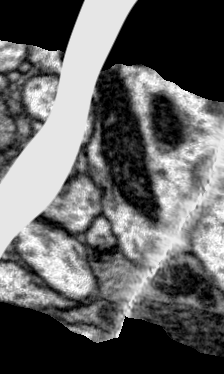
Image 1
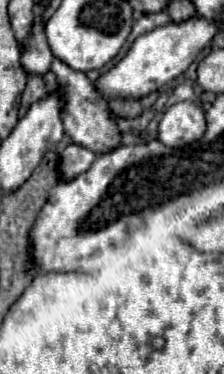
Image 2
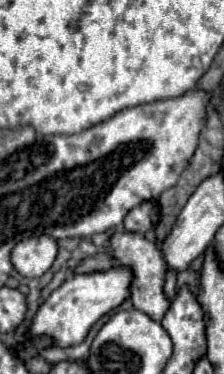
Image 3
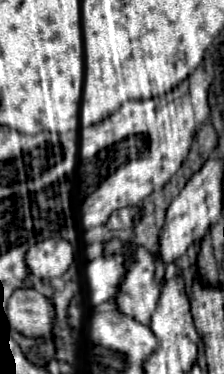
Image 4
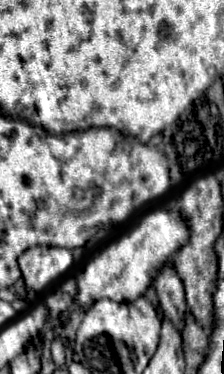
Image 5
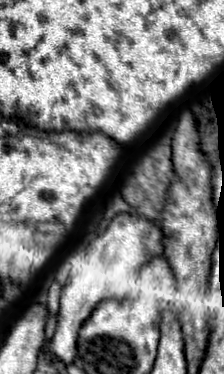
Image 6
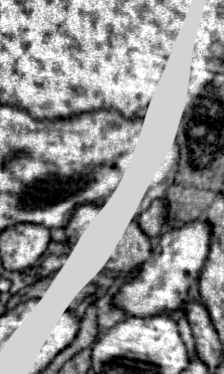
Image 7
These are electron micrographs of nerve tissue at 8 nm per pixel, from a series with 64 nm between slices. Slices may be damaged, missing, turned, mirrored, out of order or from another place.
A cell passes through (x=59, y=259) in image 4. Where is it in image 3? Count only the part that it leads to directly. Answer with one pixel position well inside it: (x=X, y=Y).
(x=33, y=257)

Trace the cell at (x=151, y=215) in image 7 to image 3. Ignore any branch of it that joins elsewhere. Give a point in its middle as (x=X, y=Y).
(x=143, y=218)

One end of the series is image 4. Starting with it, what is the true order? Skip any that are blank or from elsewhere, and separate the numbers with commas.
4, 3, 2, 1, 7, 5, 6

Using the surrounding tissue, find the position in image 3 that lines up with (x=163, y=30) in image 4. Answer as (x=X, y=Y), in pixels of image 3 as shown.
(x=177, y=31)

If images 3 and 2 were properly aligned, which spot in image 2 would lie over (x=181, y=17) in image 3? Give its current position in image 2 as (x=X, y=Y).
(x=49, y=352)

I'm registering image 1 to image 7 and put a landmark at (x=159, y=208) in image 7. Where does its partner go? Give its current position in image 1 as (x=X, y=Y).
(x=110, y=243)

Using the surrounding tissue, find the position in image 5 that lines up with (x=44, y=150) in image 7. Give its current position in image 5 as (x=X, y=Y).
(x=63, y=167)

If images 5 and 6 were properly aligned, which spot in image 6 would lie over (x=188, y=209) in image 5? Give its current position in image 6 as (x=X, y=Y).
(x=184, y=215)

